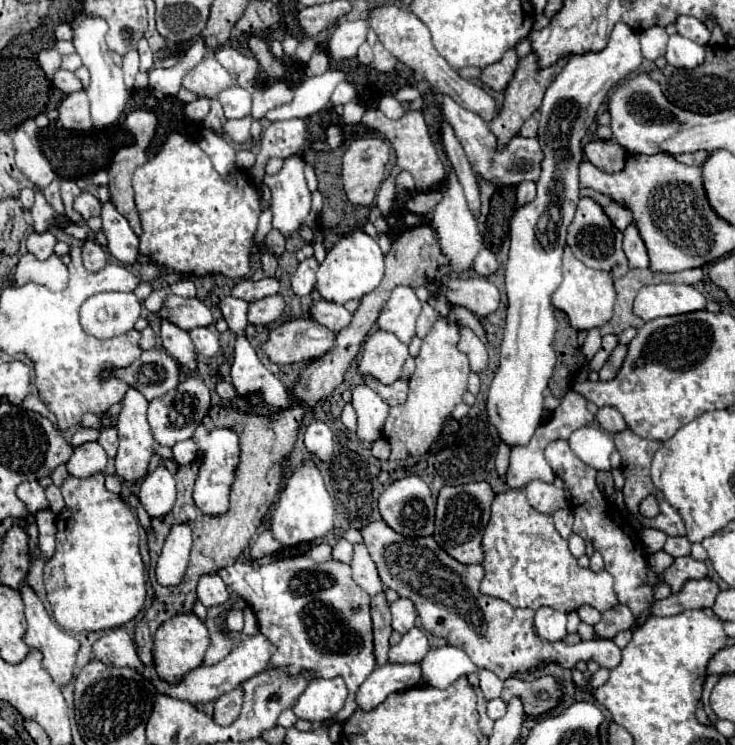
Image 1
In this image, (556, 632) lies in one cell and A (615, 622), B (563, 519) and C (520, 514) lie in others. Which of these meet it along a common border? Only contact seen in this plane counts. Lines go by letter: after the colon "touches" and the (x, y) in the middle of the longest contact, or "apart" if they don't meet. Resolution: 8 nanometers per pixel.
A: apart
B: apart
C: touches (552, 609)

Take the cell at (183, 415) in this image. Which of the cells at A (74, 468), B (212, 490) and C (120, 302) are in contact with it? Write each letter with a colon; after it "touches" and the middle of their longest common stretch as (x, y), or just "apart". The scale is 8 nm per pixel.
A: apart
B: touches (195, 429)
C: apart

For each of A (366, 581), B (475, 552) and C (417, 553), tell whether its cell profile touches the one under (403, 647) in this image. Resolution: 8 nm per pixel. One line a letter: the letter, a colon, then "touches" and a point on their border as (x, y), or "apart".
A: apart
B: apart
C: touches (423, 630)

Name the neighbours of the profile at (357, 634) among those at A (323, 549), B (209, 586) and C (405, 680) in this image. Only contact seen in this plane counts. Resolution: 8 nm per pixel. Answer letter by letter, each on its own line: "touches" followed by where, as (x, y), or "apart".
A: touches (317, 561)
B: touches (225, 583)
C: touches (360, 685)

